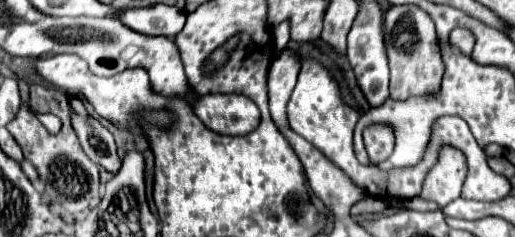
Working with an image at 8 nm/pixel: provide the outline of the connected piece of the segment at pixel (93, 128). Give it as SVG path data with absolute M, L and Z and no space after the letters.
M69 97L69 107L71 107L71 125L83 151L97 165L115 173L121 167L121 159L117 157L117 145L113 141L113 135L107 131L105 125L101 125L99 119L95 119L87 111L87 107L79 97Z

